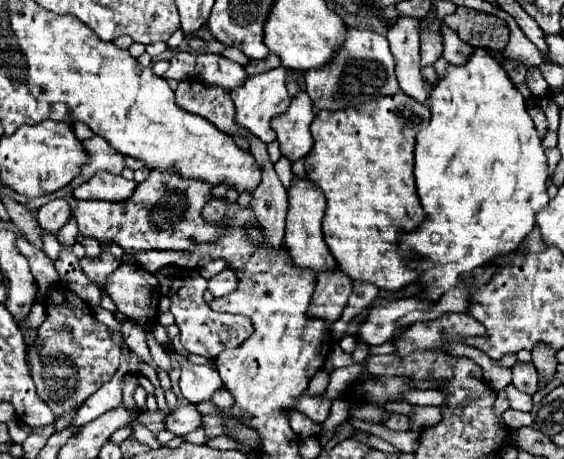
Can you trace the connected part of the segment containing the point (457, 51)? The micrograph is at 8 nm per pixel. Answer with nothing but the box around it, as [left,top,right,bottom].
[441,25,473,65]

